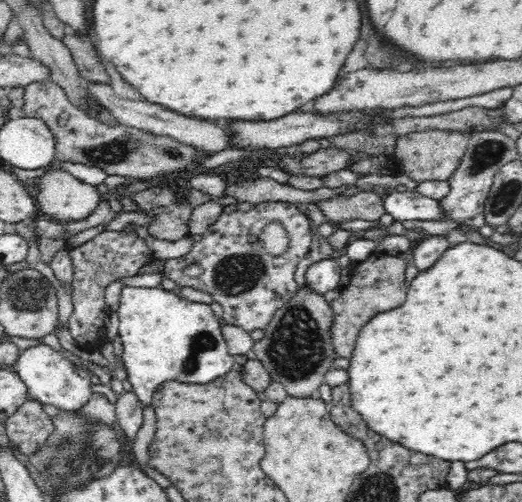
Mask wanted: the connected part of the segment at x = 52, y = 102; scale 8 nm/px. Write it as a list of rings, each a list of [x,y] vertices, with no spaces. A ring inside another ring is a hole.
[[[50,81],[28,83],[23,87],[20,117],[39,119],[48,126],[55,139],[53,159],[60,163],[79,163],[100,169],[106,175],[122,175],[139,179],[156,178],[175,171],[185,171],[196,158],[206,154],[175,139],[150,135],[122,124],[102,123],[77,108],[62,87]]]

